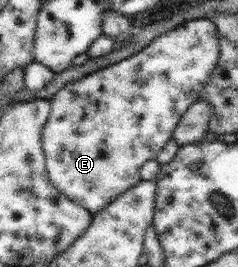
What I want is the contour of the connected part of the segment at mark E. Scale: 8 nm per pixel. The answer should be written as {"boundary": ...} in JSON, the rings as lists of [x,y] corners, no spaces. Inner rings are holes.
{"boundary":[[[209,18],[189,19],[176,26],[175,29],[156,37],[149,45],[131,55],[131,57],[113,63],[113,65],[91,73],[82,79],[67,83],[63,89],[59,89],[55,96],[50,99],[49,117],[42,130],[42,146],[47,172],[49,172],[49,180],[57,186],[57,189],[60,189],[63,195],[69,197],[74,203],[79,203],[87,208],[91,215],[95,215],[95,212],[110,205],[119,195],[128,191],[129,188],[135,187],[142,180],[140,176],[141,166],[149,159],[157,157],[159,150],[162,150],[165,144],[172,139],[172,134],[177,128],[181,116],[187,112],[193,103],[198,101],[198,94],[205,88],[206,81],[210,79],[219,57],[220,41],[215,23]]]}

